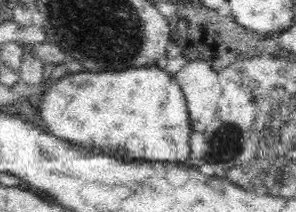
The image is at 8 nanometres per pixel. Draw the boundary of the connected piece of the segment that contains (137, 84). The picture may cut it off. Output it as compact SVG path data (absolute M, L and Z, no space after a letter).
M151 66L119 73L91 73L72 67L40 94L37 112L45 122L47 133L79 147L85 157L107 155L117 161L144 159L180 164L191 157L194 131L187 98L176 77L165 68Z

